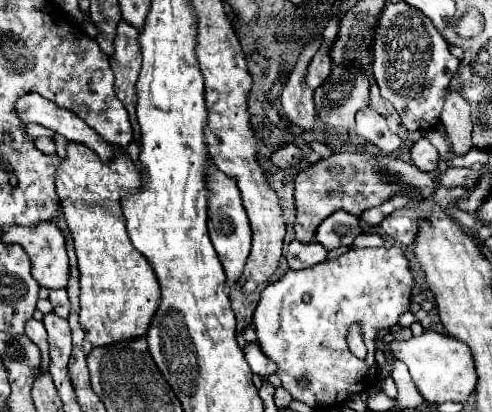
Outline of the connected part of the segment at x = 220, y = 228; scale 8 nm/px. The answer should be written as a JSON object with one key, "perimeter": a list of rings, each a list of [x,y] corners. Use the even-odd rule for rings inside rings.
{"perimeter":[[[209,166],[209,176],[207,176],[207,184],[211,190],[211,198],[209,198],[209,236],[211,242],[217,250],[217,256],[225,268],[227,274],[227,288],[235,286],[239,276],[243,274],[243,266],[245,260],[249,256],[251,250],[251,228],[249,228],[249,220],[245,214],[245,208],[241,204],[241,196],[239,196],[239,188],[235,184],[233,178],[225,176],[221,170],[217,170],[215,166]]]}

